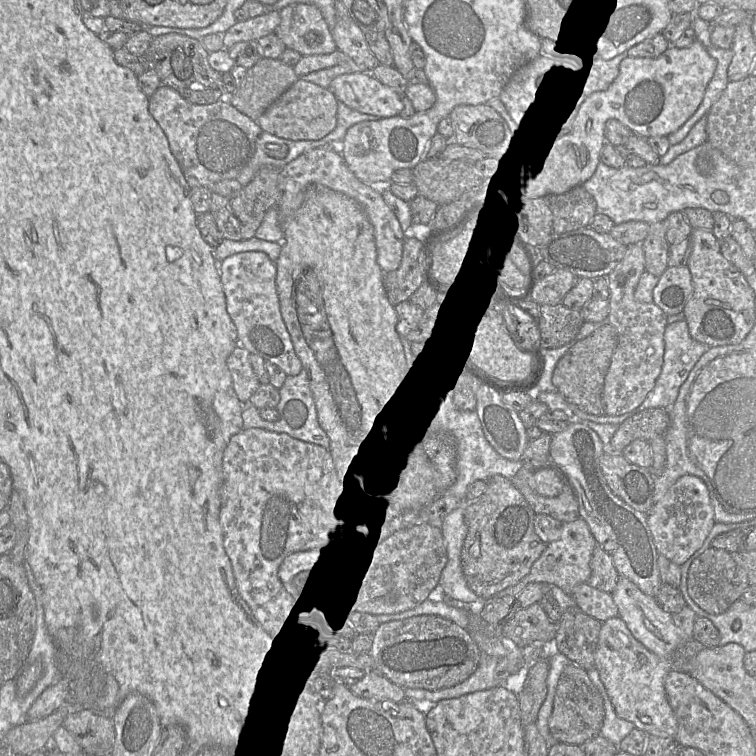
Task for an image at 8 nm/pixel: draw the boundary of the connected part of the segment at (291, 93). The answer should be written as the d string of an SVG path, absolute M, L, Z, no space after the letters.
M298 79L256 120L260 128L289 140L319 140L332 132L337 124L337 103L329 88Z

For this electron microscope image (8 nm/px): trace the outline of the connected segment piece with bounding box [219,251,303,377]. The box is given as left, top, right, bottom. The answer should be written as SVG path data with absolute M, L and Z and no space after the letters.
M241 252L219 263L226 309L236 326L239 345L250 353L276 365L287 376L295 377L303 369L280 311L276 288L276 264L264 252Z

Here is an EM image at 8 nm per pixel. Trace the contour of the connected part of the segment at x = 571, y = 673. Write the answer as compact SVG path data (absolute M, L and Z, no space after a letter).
M569 663L563 669L557 683L549 730L559 742L582 745L600 734L605 717L603 698L593 685L588 672Z

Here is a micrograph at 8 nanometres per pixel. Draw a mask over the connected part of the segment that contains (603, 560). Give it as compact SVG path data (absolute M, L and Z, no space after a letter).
M597 544L590 561L591 575L587 581L592 587L612 593L616 587L619 573L614 567L612 557Z

